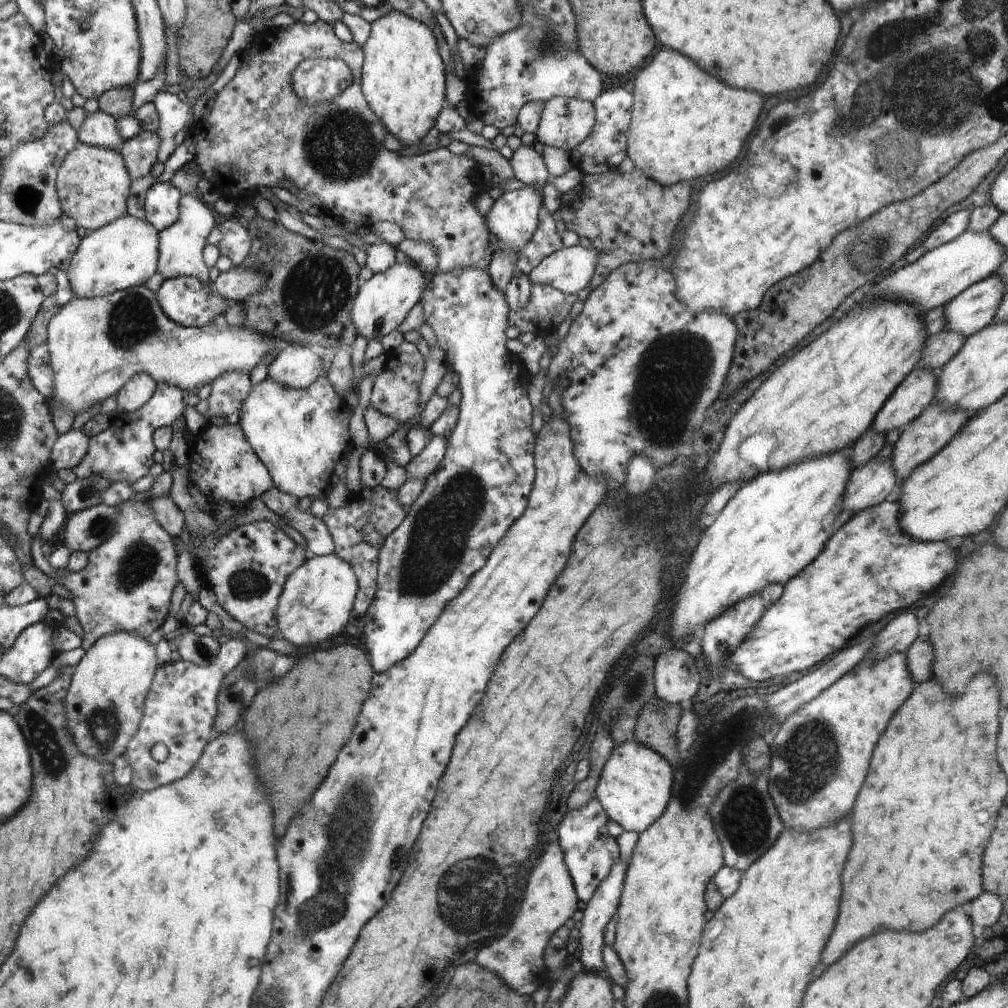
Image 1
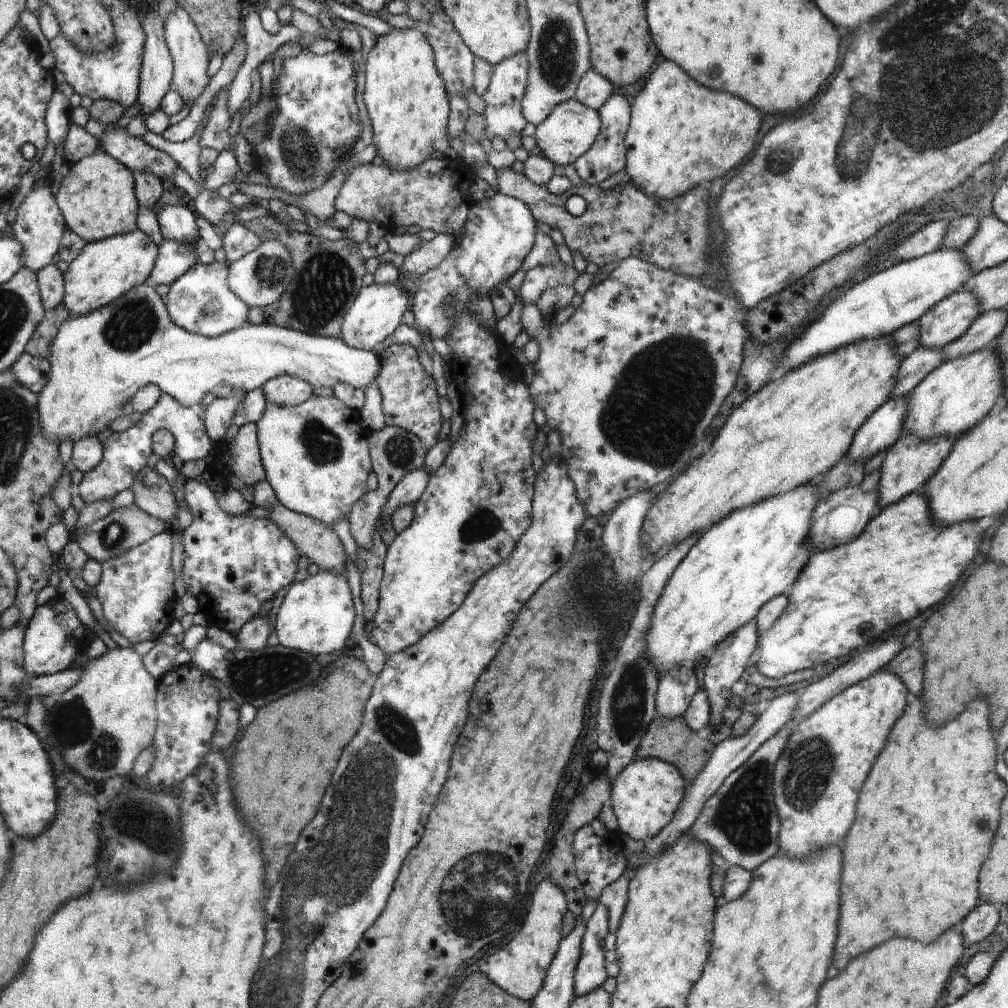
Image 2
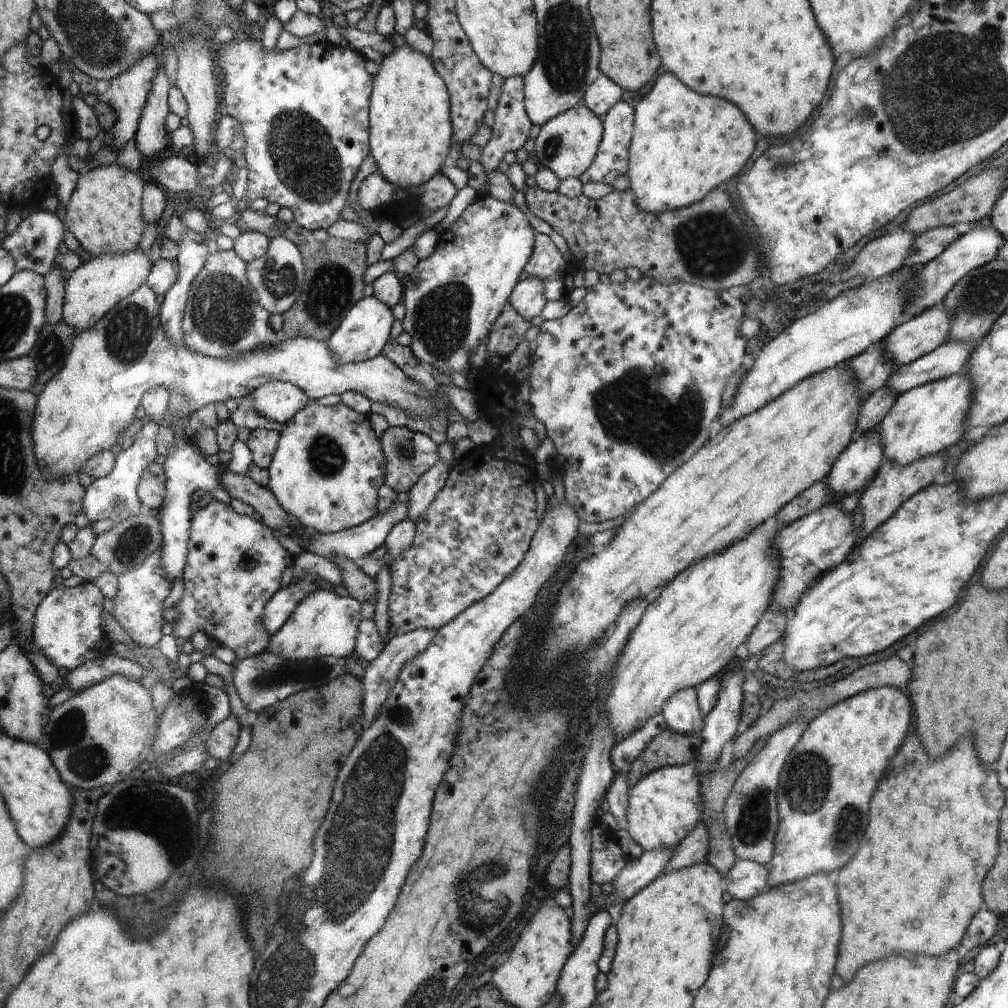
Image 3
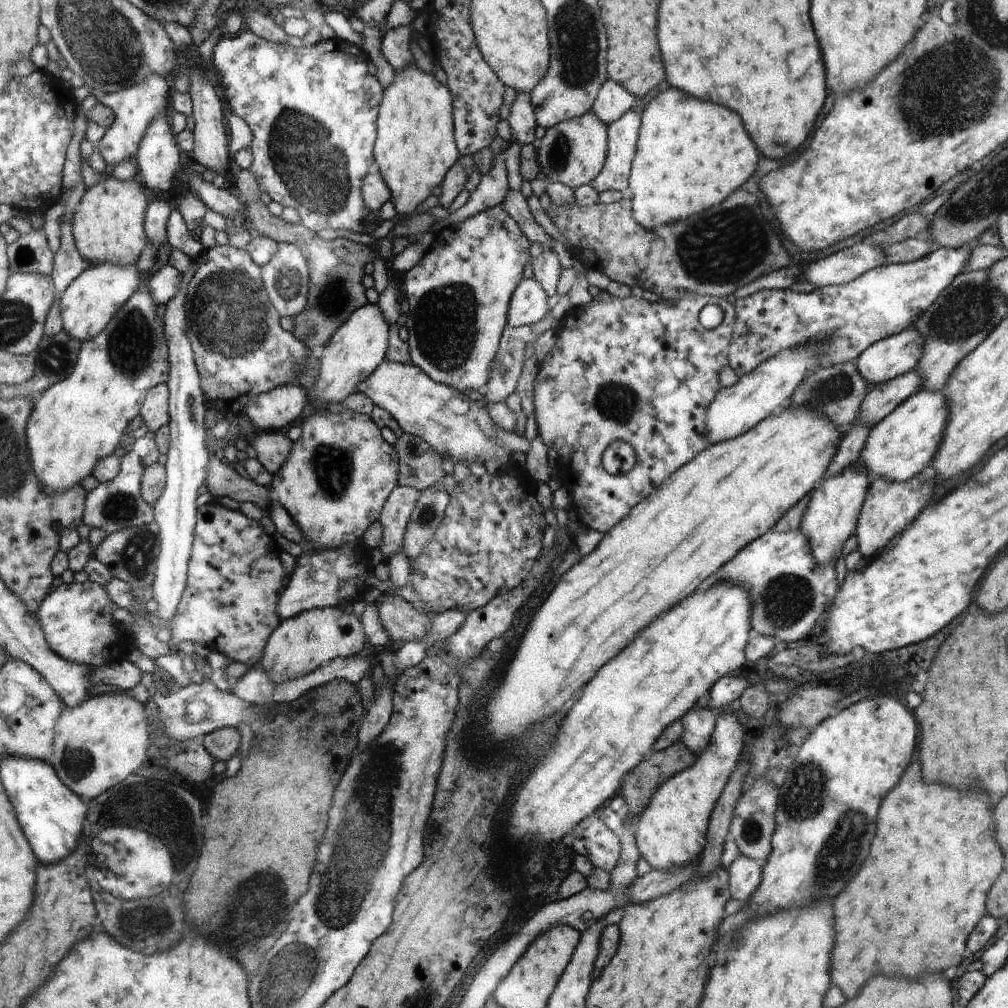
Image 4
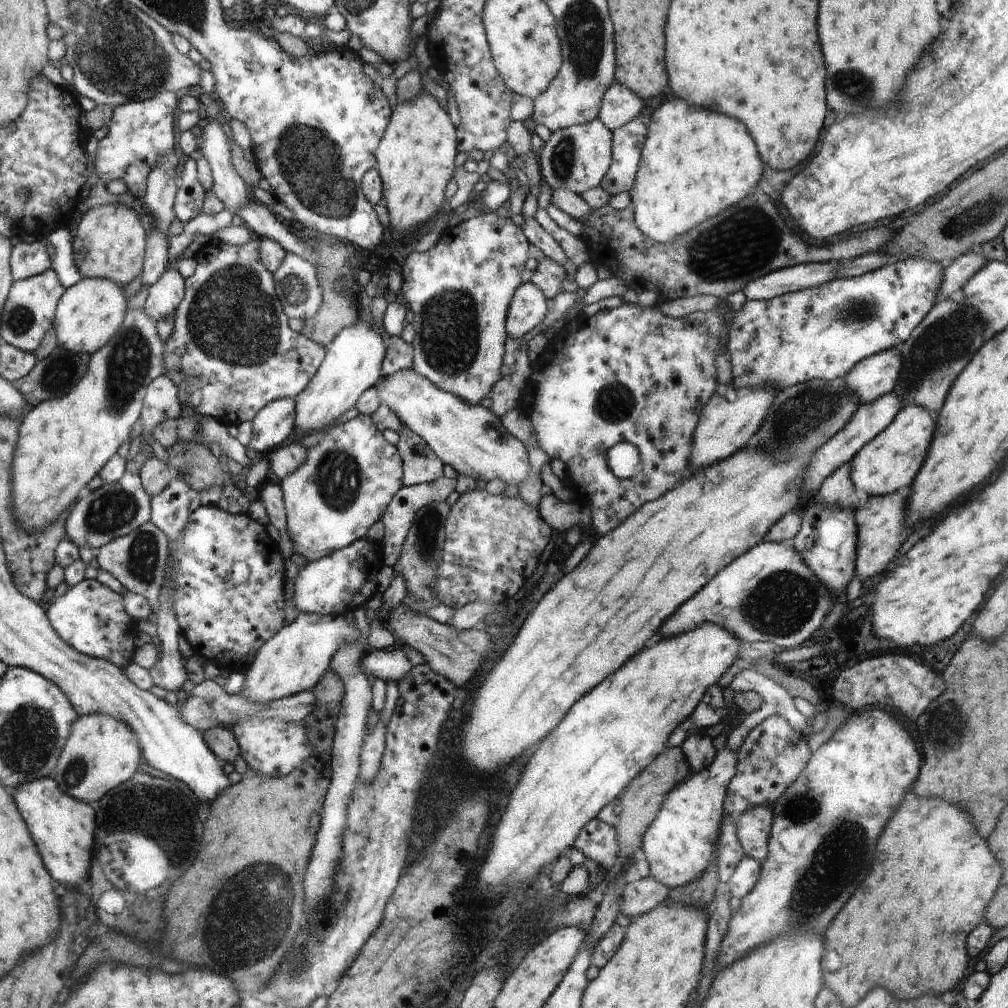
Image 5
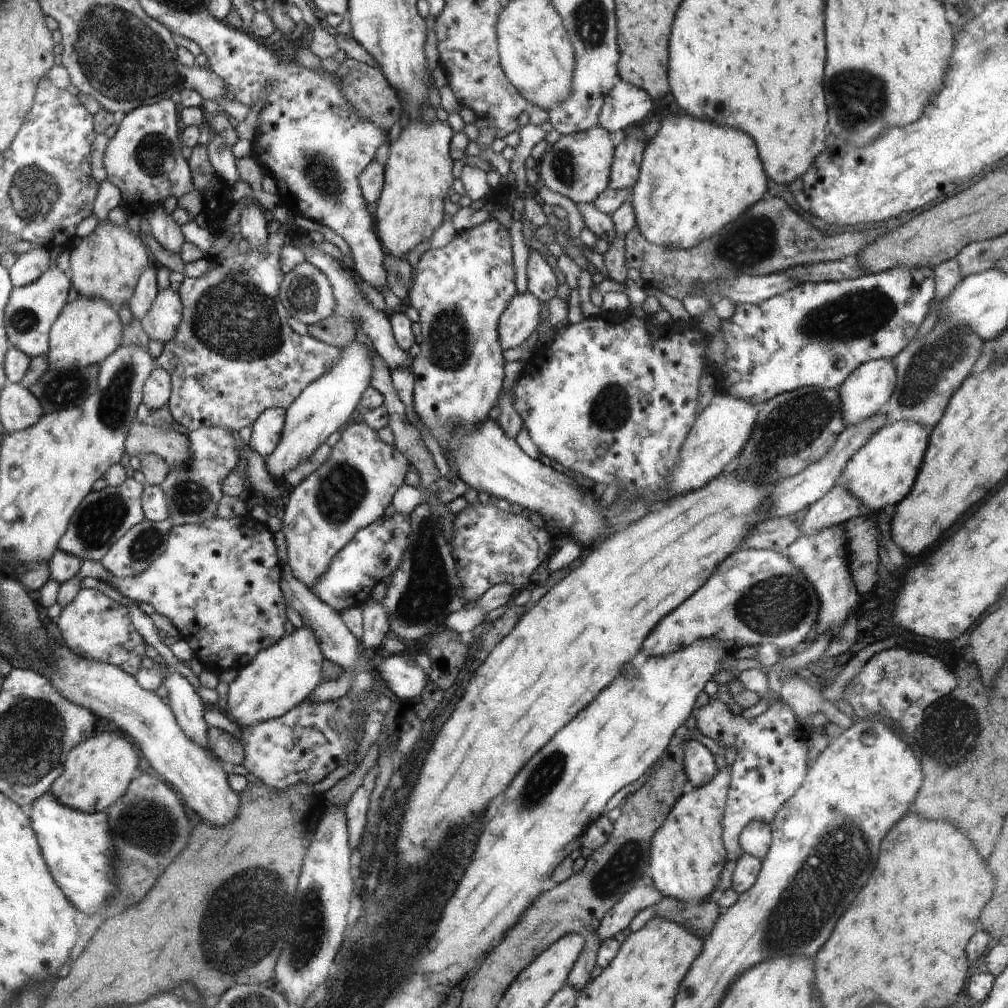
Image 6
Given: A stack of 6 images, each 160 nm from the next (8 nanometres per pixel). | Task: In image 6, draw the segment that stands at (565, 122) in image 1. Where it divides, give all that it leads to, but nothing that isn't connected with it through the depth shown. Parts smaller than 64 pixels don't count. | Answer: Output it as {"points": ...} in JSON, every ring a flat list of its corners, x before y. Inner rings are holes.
{"points":[[600,125,586,132,562,135,556,143,548,144,539,169,540,183,546,188,570,198,576,203,592,203,604,192,612,178,613,159,616,157,616,145,611,133]]}

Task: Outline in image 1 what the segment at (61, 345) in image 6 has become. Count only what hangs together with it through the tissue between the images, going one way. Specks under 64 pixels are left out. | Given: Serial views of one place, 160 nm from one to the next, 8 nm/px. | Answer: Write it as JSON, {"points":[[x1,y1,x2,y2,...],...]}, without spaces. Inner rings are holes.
{"points":[[127,214,101,229,82,233,80,248,67,268,74,297,105,297,128,287,145,285,157,272,159,256,160,232,147,219,138,219]]}

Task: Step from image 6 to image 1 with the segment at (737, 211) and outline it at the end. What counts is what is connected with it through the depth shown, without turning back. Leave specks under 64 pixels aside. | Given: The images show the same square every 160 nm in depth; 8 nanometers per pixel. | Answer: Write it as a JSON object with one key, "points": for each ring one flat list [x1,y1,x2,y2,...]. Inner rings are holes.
{"points":[[662,48,650,64,638,70,634,81,631,123,628,131,627,156,636,169,653,178,662,186,670,186,692,178,712,176,726,170,742,152,758,114,762,110,762,96,748,90,736,90,724,86,700,70,690,58,672,49]]}

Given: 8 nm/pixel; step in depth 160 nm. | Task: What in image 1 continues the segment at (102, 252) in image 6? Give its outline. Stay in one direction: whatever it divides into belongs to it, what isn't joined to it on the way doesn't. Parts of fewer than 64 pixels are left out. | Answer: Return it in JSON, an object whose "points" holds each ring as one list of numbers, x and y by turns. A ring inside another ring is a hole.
{"points":[[82,142,65,156,58,171,57,187,62,192,62,204,66,204,66,218,82,233,101,229,126,216,131,186,132,177,121,153]]}

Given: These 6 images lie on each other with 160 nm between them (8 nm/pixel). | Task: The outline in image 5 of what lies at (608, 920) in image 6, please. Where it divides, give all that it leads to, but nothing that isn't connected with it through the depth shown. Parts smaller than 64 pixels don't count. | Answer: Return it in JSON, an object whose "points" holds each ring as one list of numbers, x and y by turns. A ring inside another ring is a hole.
{"points":[[650,875,647,878,634,876,622,891,619,914,624,914,631,920,646,914,669,898,670,889,668,884,658,878,654,879,654,876]]}

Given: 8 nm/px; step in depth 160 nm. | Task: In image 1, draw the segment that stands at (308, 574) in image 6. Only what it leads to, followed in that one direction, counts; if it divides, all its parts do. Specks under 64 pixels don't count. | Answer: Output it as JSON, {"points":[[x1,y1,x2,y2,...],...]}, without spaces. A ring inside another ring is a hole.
{"points":[[318,376,316,382,312,383,308,388,305,388,305,389,291,389,291,388,288,388,288,387,280,384,280,382,273,381,268,378,266,380,263,380,262,382,258,383,257,385,251,385,251,393,249,394,248,397,245,398,245,401,243,402,243,406,241,407,241,409,238,412,239,425,242,427,242,430,245,432,245,436,248,438,249,443,251,445,253,445,253,449,255,450,257,455,265,463,266,468,269,469,269,472,270,472,272,478,274,479,274,486,276,488,278,488,278,490,281,490,283,493,286,493,286,494,291,494,293,497,296,497,298,501,302,500,302,498,304,498,305,496,310,496,312,498,312,500,315,500,318,497,322,497,322,494,327,494,327,496,324,497,326,499,326,498,328,498,330,490,332,490,332,488,334,488,334,486,336,486,336,484,338,484,338,482,340,482,340,480,344,480,344,478,346,478,347,457,356,448,356,444,352,440,352,435,351,435,351,432,349,429,349,422,350,422,350,419,352,416,352,412,351,412,351,414,342,414,342,406,344,406,344,404,342,404,341,396,338,395,338,392,336,392,336,390,334,390,333,386,332,386,332,382,330,382,328,376],[336,464,338,464,338,482,330,482,330,476,332,476,332,474,334,474,334,468,336,468]]}

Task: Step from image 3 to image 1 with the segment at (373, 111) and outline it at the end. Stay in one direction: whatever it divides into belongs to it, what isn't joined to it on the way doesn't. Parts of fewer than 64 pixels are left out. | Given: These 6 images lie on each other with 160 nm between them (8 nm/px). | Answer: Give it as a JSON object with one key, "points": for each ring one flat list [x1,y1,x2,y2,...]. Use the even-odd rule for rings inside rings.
{"points":[[392,10,389,14,367,25,369,38,364,48,364,68,361,72,361,88,370,108,382,120,388,133,392,133,405,146,420,145,428,131,435,127,444,104,444,64,438,54,434,33,419,20]]}

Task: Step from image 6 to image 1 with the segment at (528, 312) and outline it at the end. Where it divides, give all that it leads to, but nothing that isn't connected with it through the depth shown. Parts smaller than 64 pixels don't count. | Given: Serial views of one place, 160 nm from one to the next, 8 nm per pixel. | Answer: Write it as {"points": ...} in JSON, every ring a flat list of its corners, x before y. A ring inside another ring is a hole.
{"points":[[580,244,572,247,562,246,544,258,527,275,531,284,548,285,567,295,577,295,582,288,586,288,592,282,598,262,600,262,600,253,595,249,587,250]]}

